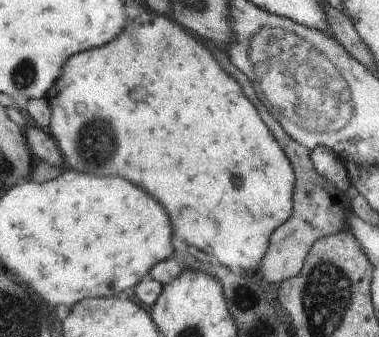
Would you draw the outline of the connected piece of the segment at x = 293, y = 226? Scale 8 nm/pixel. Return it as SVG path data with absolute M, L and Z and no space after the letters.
M200 38L200 42L204 42L210 52L218 58L218 62L222 62L224 70L230 70L230 74L234 78L238 78L238 82L242 88L246 90L246 96L254 102L254 106L258 106L258 112L262 114L262 120L266 122L266 126L270 126L274 138L278 136L280 146L285 150L286 156L289 161L293 163L297 184L294 191L294 210L289 221L286 221L282 226L279 226L274 232L270 241L269 249L259 264L257 273L259 273L266 282L270 284L282 284L285 280L296 278L299 272L304 268L308 252L312 245L319 239L327 237L328 235L338 234L345 230L345 210L350 205L350 198L348 194L338 190L328 178L324 178L314 166L313 158L311 157L312 151L302 143L290 138L284 128L278 124L276 116L268 112L266 104L260 100L260 96L256 94L256 89L252 81L244 74L243 70L237 68L231 61L229 53L224 54L220 50L220 44Z

